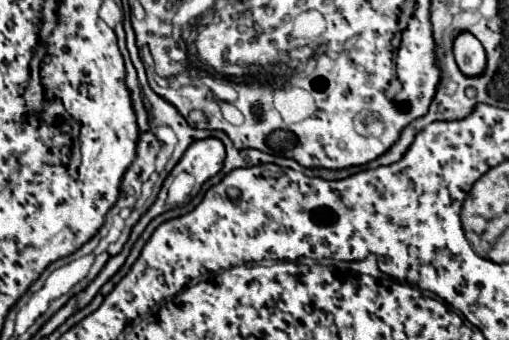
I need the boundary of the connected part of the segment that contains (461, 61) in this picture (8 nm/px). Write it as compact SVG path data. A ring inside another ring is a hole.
M461 33L455 39L453 53L455 53L455 61L463 75L477 77L485 73L485 63L487 63L485 49L481 47L481 41L473 37L471 33Z

